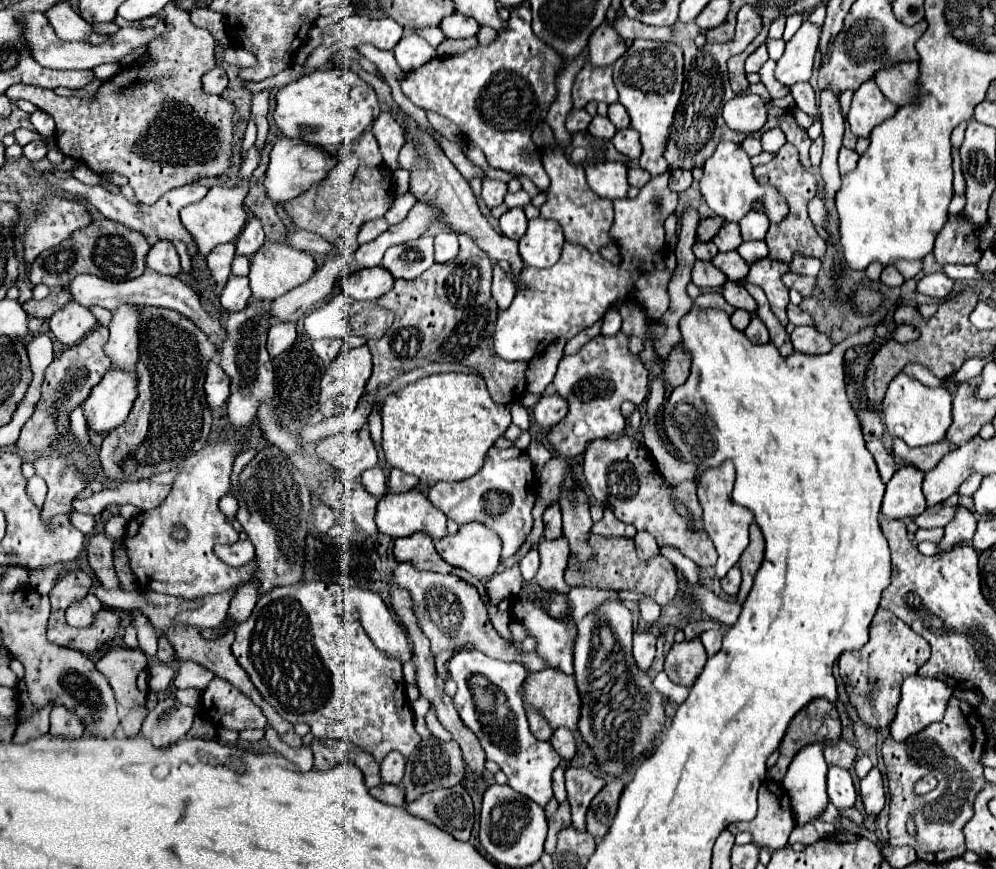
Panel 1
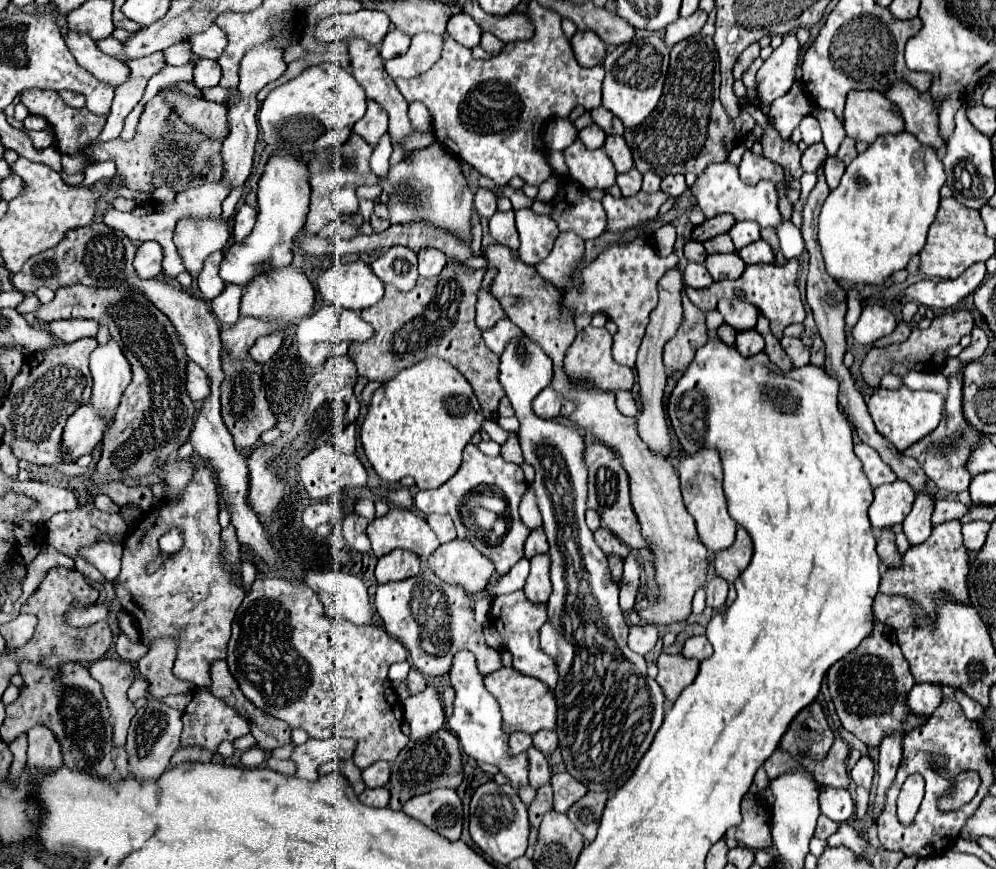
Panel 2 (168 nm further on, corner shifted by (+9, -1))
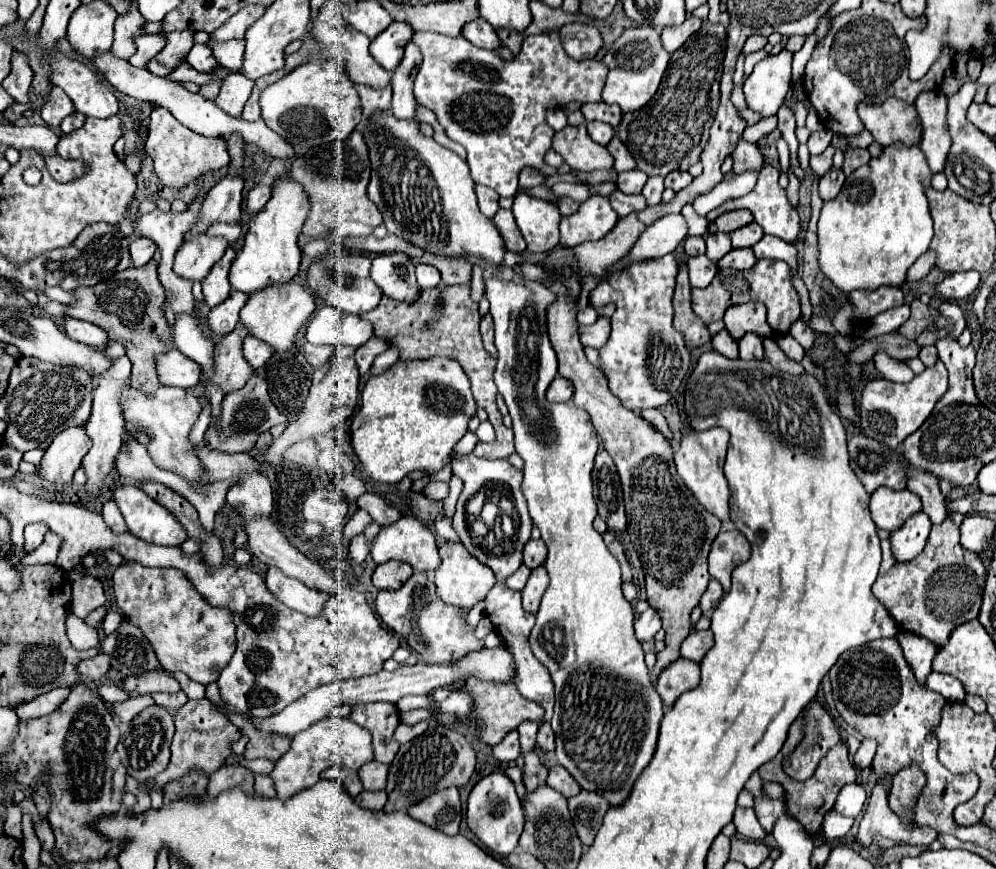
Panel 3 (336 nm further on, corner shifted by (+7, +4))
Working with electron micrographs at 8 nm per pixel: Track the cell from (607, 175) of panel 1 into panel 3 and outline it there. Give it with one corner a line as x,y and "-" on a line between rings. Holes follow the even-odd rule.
584,125
564,127
554,135
552,149
562,155
562,159
574,171
598,171
614,169
614,159
604,145
590,139

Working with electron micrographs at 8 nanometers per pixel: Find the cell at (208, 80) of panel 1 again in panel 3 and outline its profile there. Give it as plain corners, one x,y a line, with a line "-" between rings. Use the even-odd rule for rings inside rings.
194,45
190,49
186,61
200,73
212,73
218,67
218,63
216,63
216,59
214,59
208,45

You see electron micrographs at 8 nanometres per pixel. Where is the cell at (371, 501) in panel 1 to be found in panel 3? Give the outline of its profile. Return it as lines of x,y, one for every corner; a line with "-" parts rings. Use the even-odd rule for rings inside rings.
356,535
352,539
352,543
350,543
350,555
352,555
352,559
358,561
358,563
362,563
368,553
370,553
370,547
368,547
366,535

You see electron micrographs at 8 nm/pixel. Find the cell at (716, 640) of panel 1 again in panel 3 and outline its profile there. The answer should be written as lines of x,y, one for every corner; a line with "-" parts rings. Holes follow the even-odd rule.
692,631
688,639
684,639
680,647
680,655
692,661
702,661
702,657
710,651
712,645
714,645
712,631

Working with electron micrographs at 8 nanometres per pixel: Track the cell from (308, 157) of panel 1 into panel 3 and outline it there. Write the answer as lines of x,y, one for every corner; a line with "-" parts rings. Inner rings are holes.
288,175
278,177
272,185
272,197
264,205
260,213
256,213
250,221
250,229
244,237
242,249
236,253
236,259
230,267
230,285
242,293
260,291
260,287
268,287
272,283
290,281
298,273
300,265
300,247
298,235
310,211
310,199
304,193
304,187
290,179

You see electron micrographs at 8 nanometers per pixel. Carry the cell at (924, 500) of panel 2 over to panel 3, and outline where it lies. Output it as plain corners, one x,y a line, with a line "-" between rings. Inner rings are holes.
918,511
916,515
908,517
906,523
890,535
896,561
908,561
916,557
926,545
930,527
932,527
932,521
928,519
928,515
924,515
924,511

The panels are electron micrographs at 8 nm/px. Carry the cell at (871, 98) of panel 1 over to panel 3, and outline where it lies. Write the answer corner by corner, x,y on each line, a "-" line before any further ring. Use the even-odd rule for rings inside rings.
886,99
880,105
858,103
858,115
864,127
872,133
874,141
882,147
902,141
904,145
920,143
920,119
914,105
902,99

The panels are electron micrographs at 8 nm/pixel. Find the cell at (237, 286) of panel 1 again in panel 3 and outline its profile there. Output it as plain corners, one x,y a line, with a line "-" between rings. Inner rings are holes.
232,291
226,301
212,307
212,311
208,313
210,329
216,335
228,335
230,331
234,331
234,327
238,325
238,313
240,313
242,305
246,303
246,299
248,299
246,293

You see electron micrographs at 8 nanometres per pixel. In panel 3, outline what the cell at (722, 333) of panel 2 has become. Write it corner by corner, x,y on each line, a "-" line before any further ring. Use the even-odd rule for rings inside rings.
722,329
720,333
716,333
712,337
712,347
720,355
724,355
728,359
736,359
738,357
738,343
736,343
736,339
732,339
732,335
726,329

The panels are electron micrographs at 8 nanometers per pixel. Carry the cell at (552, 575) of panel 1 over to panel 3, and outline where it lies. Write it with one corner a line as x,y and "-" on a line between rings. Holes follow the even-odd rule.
542,565
530,573
530,579
528,579
526,587
522,589
522,605
526,611
530,611
530,613
538,611
540,599
542,599
544,591
548,589
548,583
550,583
550,579

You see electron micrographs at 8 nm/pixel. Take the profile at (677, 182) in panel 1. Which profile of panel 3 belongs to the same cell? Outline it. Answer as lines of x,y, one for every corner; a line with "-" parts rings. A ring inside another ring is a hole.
676,169
676,171
670,171
670,175
666,177
666,187
674,189
674,191
680,191
680,189
684,189
690,183
692,183
692,175
688,171

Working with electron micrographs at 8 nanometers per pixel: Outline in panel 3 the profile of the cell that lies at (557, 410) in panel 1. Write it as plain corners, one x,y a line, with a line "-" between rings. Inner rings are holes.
556,377
546,391
546,399
550,403
566,403
572,399
572,391
572,383
568,383
564,377

